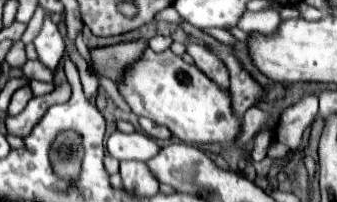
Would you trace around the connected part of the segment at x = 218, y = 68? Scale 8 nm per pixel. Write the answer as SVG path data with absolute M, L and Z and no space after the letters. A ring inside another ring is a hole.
M187 43L187 53L195 59L195 65L207 73L207 77L211 77L219 87L227 89L229 87L229 73L227 73L227 67L223 65L223 61L213 53L209 51L207 47L199 45L199 43Z

